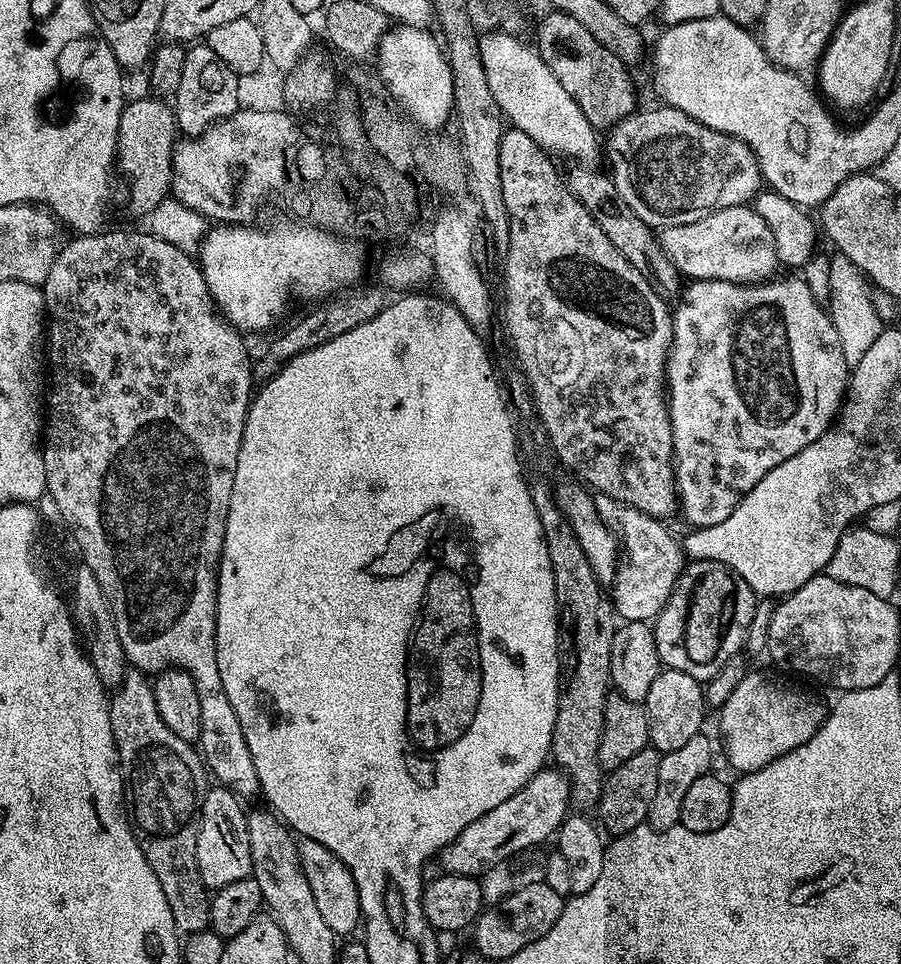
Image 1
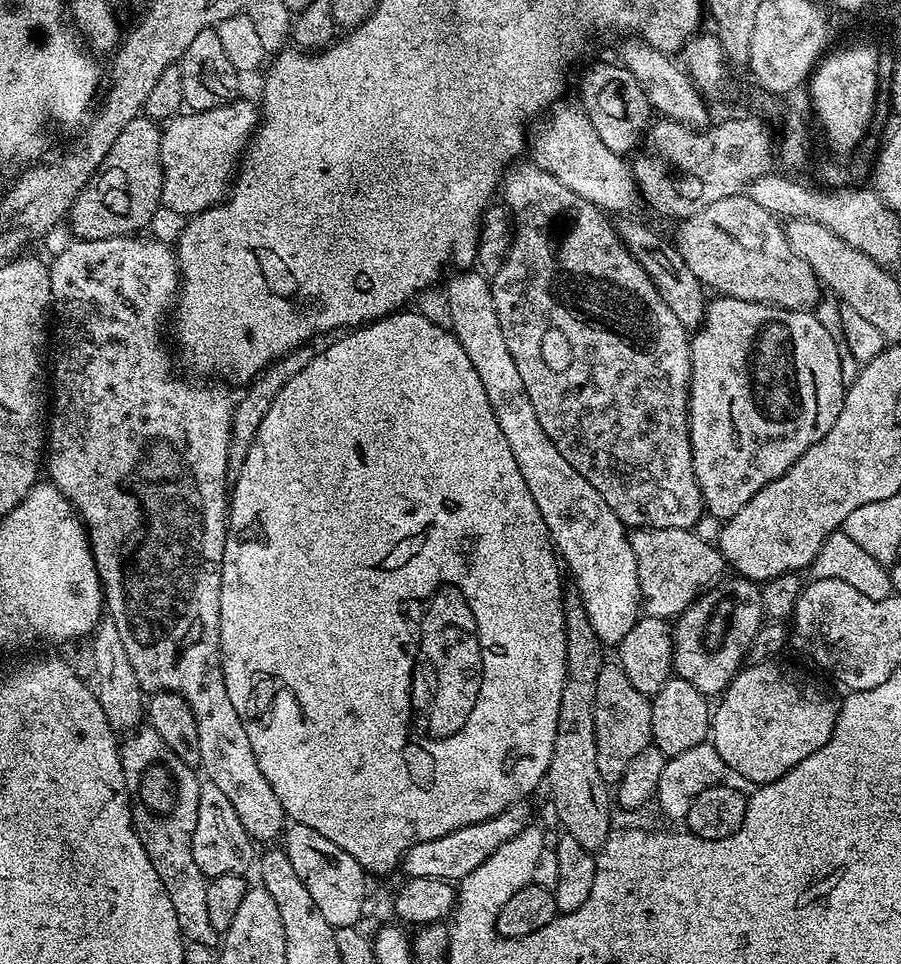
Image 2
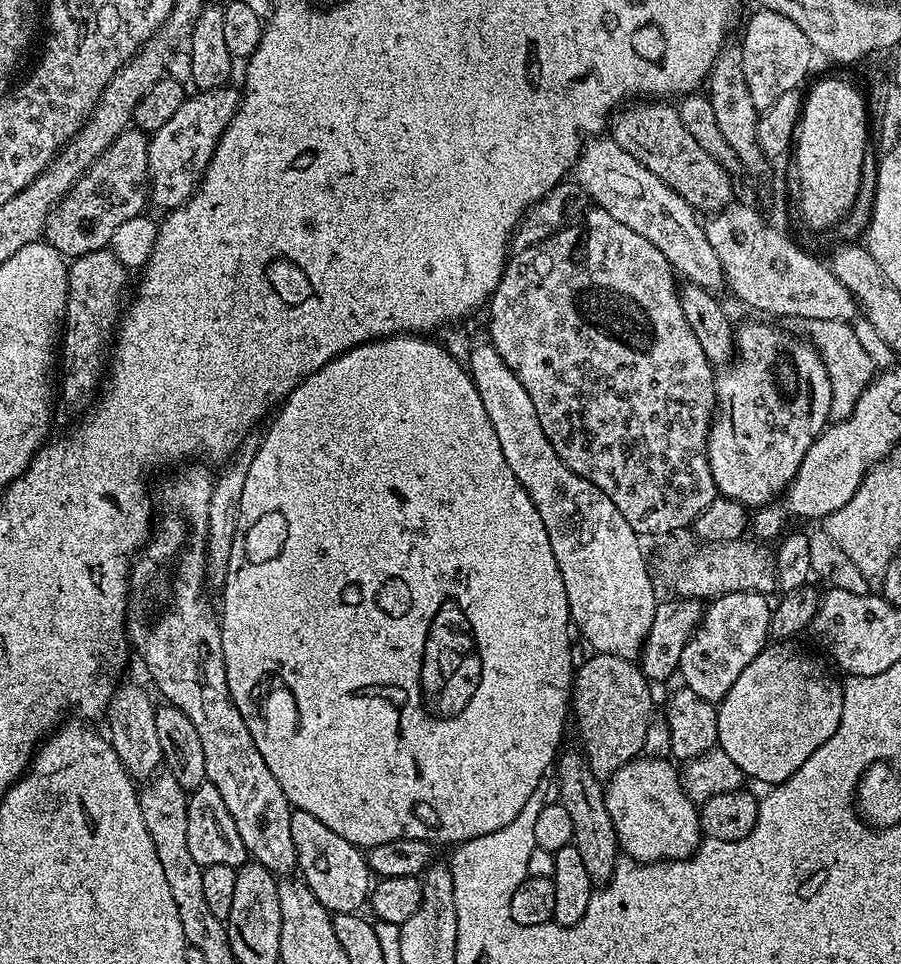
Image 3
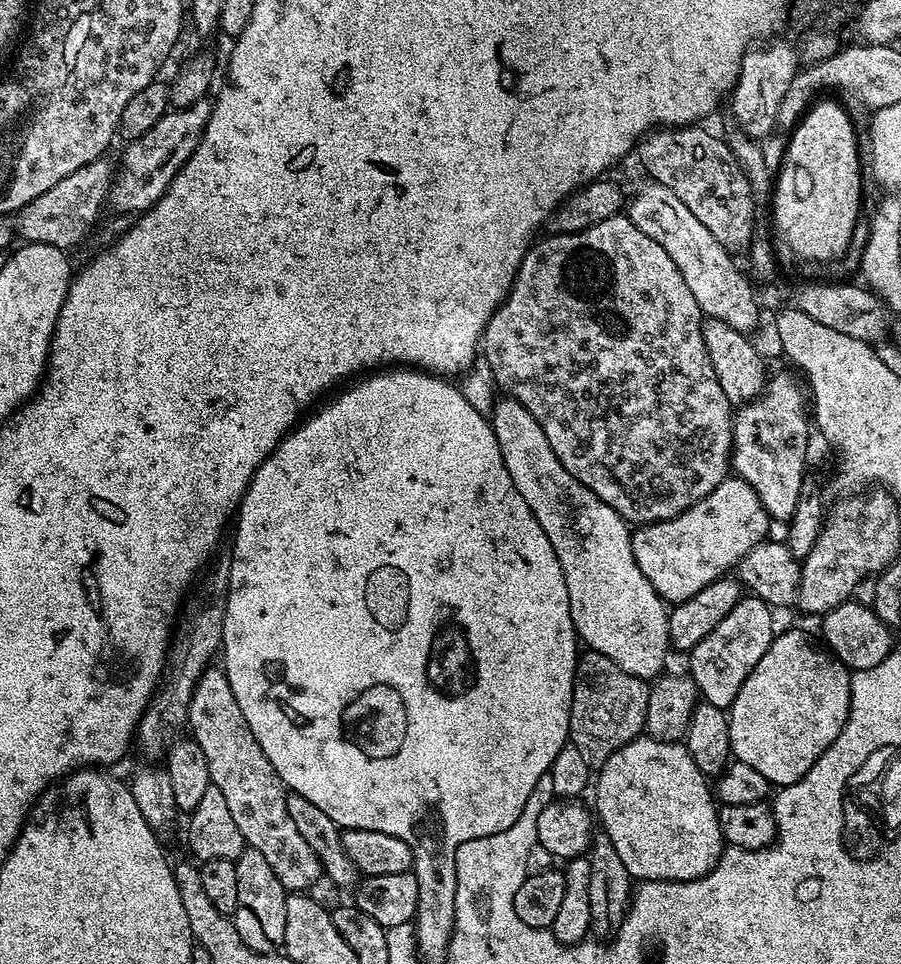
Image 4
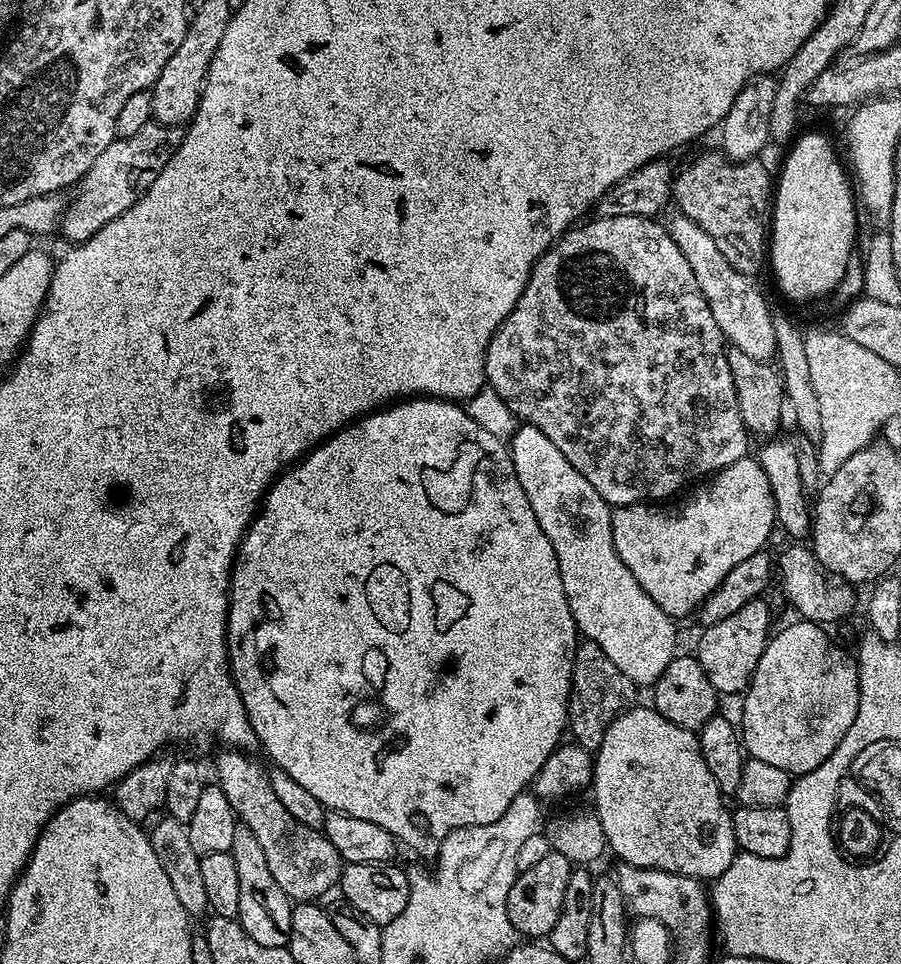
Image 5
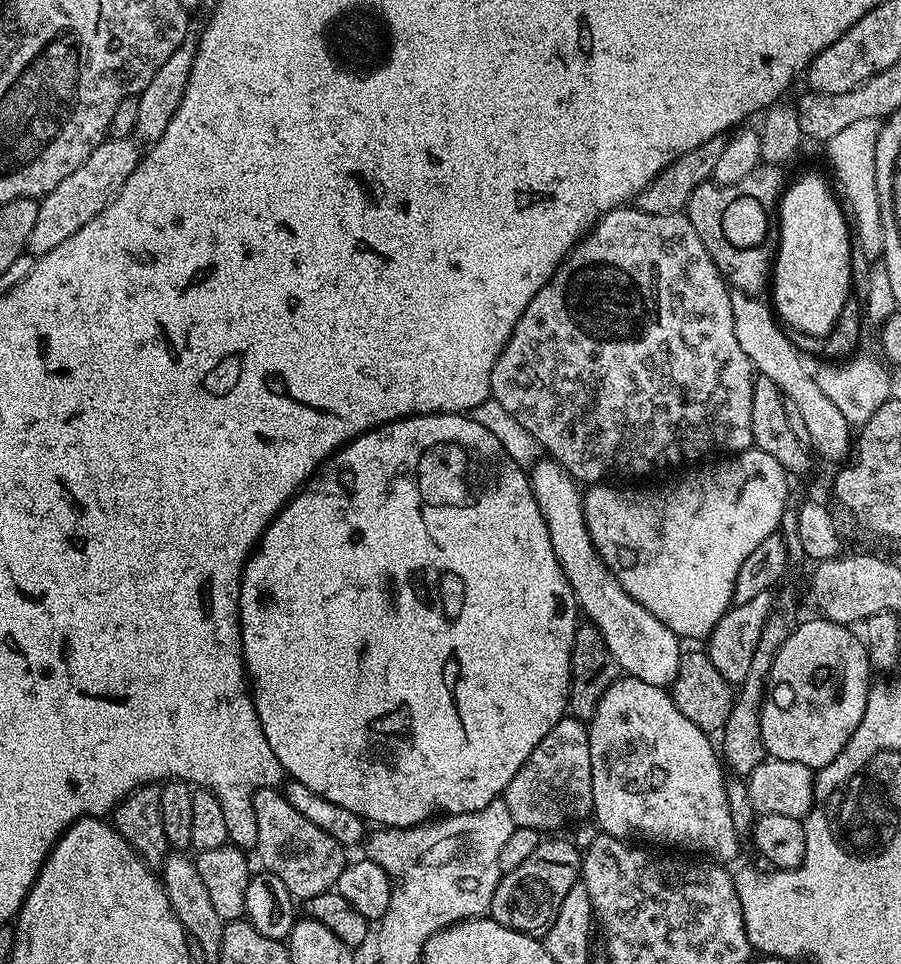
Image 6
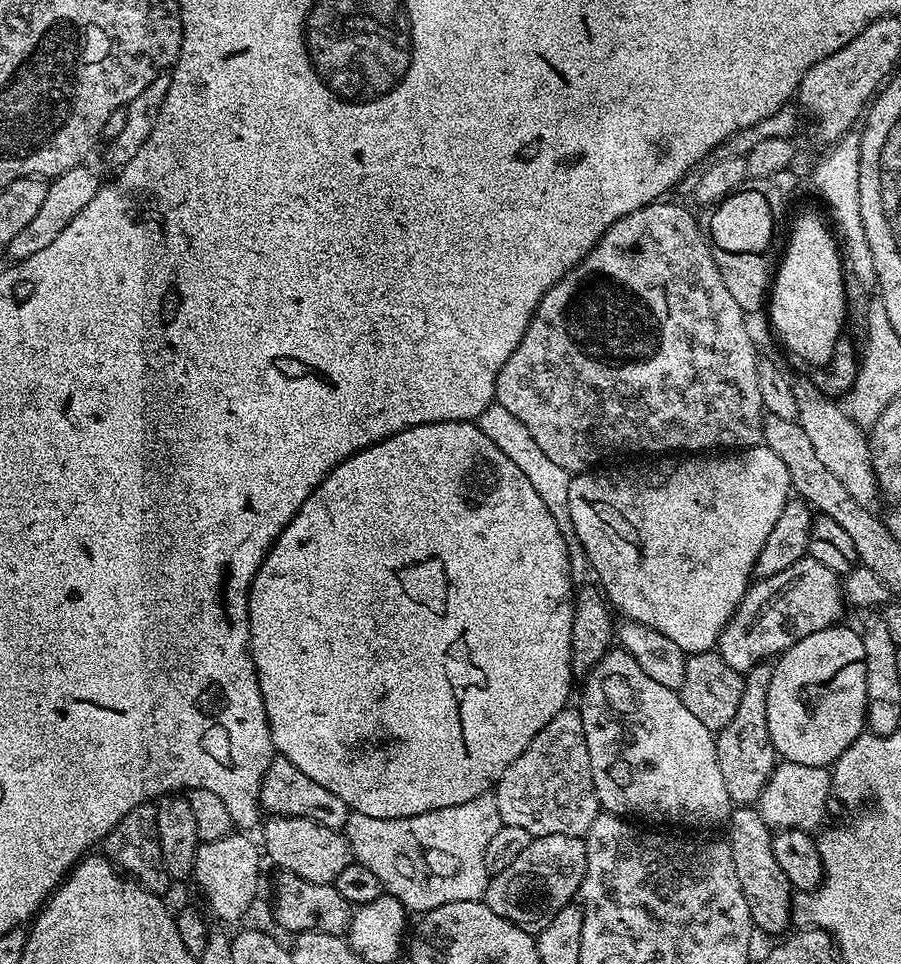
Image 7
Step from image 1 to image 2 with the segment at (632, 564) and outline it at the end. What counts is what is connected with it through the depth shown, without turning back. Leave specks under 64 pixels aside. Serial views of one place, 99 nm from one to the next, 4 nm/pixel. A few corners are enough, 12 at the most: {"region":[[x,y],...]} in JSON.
{"region":[[690,528],[631,533],[642,608],[671,621],[725,575]]}

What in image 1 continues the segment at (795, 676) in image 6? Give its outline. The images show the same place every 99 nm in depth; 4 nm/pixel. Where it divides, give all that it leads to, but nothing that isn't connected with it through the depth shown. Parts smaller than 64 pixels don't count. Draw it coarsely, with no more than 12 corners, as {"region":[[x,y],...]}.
{"region":[[749,671],[718,709],[737,773],[810,742],[826,704]]}

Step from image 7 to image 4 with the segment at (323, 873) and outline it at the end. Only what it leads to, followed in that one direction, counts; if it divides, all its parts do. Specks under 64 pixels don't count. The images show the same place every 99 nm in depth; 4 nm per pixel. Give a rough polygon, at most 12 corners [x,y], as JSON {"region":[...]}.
{"region":[[209,666],[188,707],[211,787],[292,894],[321,879],[289,793]]}

